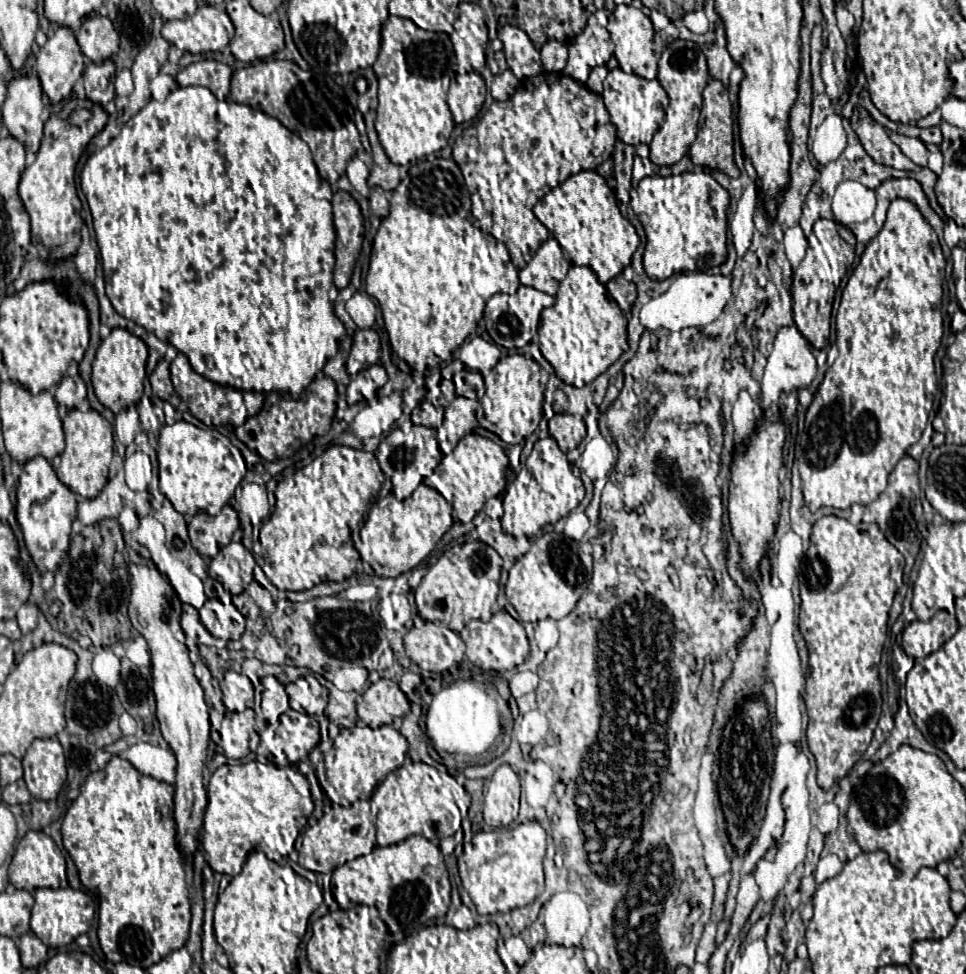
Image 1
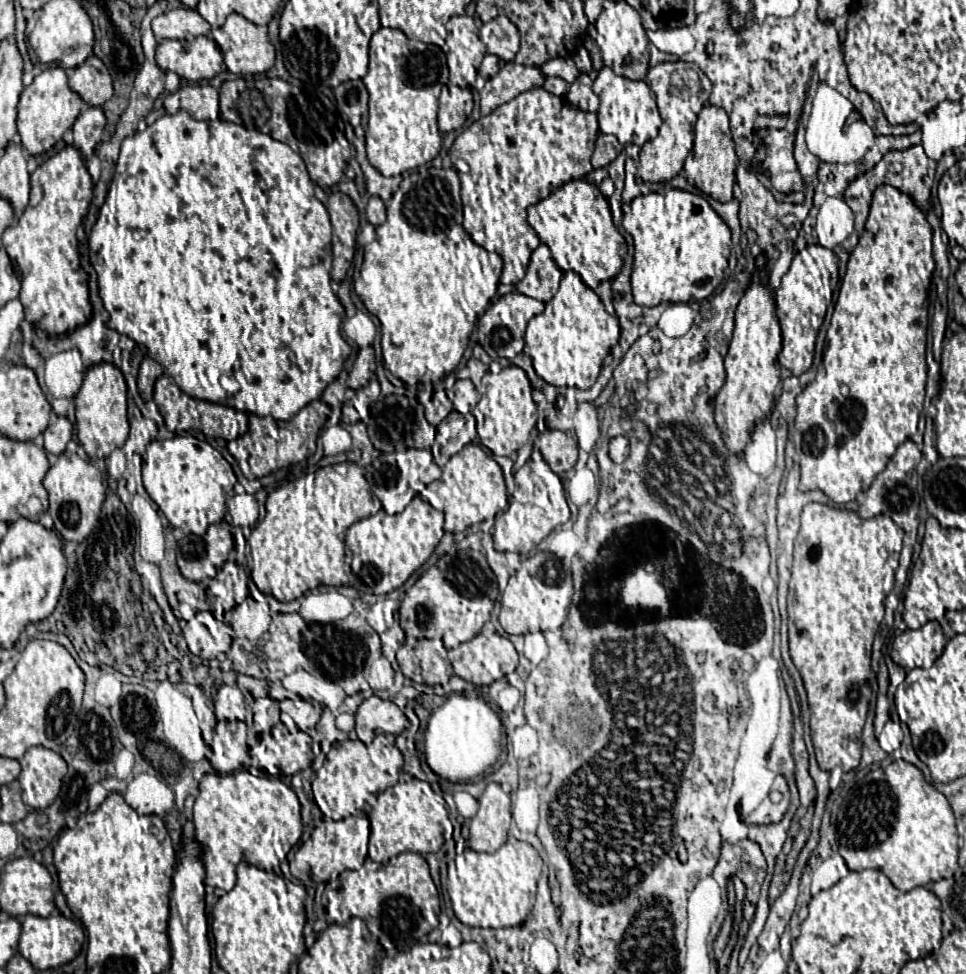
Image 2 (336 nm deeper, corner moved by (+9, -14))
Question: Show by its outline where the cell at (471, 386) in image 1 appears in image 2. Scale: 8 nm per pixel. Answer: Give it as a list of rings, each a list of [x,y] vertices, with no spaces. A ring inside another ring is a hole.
[[[458,379],[446,394],[453,404],[454,410],[461,414],[469,413],[478,403],[478,394],[470,380]]]

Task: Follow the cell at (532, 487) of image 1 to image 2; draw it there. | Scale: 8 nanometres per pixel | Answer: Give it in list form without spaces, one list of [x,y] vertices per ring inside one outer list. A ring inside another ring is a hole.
[[[534,448],[532,458],[515,473],[515,480],[520,488],[516,494],[510,496],[508,510],[502,516],[498,516],[498,520],[496,520],[494,548],[498,552],[518,552],[520,556],[526,556],[556,526],[568,522],[570,508],[566,504],[566,496],[564,496],[560,478],[544,462],[538,448]]]

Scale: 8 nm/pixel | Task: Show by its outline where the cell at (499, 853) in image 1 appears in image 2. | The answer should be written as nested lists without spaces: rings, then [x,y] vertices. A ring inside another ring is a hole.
[[[508,840],[492,854],[478,854],[470,848],[456,852],[450,860],[448,894],[456,918],[474,928],[520,926],[534,906],[536,884],[542,874],[540,854],[526,842]]]

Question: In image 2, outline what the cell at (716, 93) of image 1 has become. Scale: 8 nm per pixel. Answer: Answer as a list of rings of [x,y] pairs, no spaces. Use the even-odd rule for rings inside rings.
[[[706,104],[702,112],[698,114],[696,126],[694,126],[694,148],[692,148],[684,172],[688,184],[696,186],[704,194],[712,196],[718,202],[730,202],[732,200],[732,188],[736,182],[736,166],[738,166],[738,156],[734,152],[734,140],[728,128],[728,114],[712,104]]]

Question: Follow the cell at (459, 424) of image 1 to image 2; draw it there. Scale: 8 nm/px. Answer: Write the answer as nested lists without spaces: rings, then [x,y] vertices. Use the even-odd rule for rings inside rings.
[[[452,410],[436,426],[436,437],[431,447],[435,463],[443,467],[452,454],[460,452],[474,438],[476,438],[476,418],[472,414],[460,414]]]

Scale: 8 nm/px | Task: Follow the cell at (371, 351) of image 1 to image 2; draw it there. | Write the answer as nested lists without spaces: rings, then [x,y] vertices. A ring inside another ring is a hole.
[[[366,347],[364,350],[360,350],[360,354],[358,354],[356,362],[354,362],[354,368],[348,374],[348,386],[354,388],[354,390],[366,386],[374,376],[376,367],[377,363],[374,349],[372,347]]]

